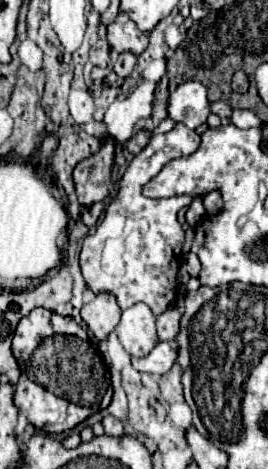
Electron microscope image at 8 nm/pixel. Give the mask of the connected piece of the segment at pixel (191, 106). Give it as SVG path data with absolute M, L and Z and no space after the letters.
M200 82L180 84L168 100L168 116L188 128L198 128L206 122L210 114L210 102L206 98L206 88Z

